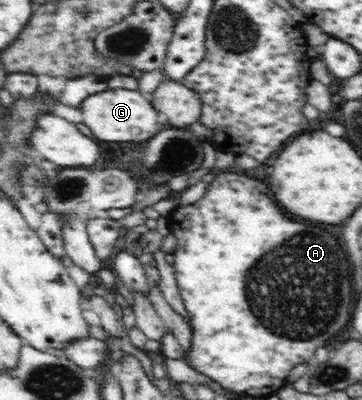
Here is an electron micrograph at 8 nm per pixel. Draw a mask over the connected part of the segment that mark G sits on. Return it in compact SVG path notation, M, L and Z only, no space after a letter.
M110 88L88 94L77 106L83 116L82 123L104 142L142 142L157 135L164 126L158 122L158 111L153 107L149 96L136 88Z

